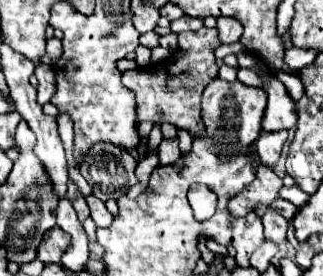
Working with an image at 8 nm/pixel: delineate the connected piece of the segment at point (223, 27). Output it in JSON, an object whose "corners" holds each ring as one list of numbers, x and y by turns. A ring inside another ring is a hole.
{"corners":[[220,17,218,19,218,37,220,37,220,43,236,43,240,39,240,23,238,21,232,21,232,17]]}

